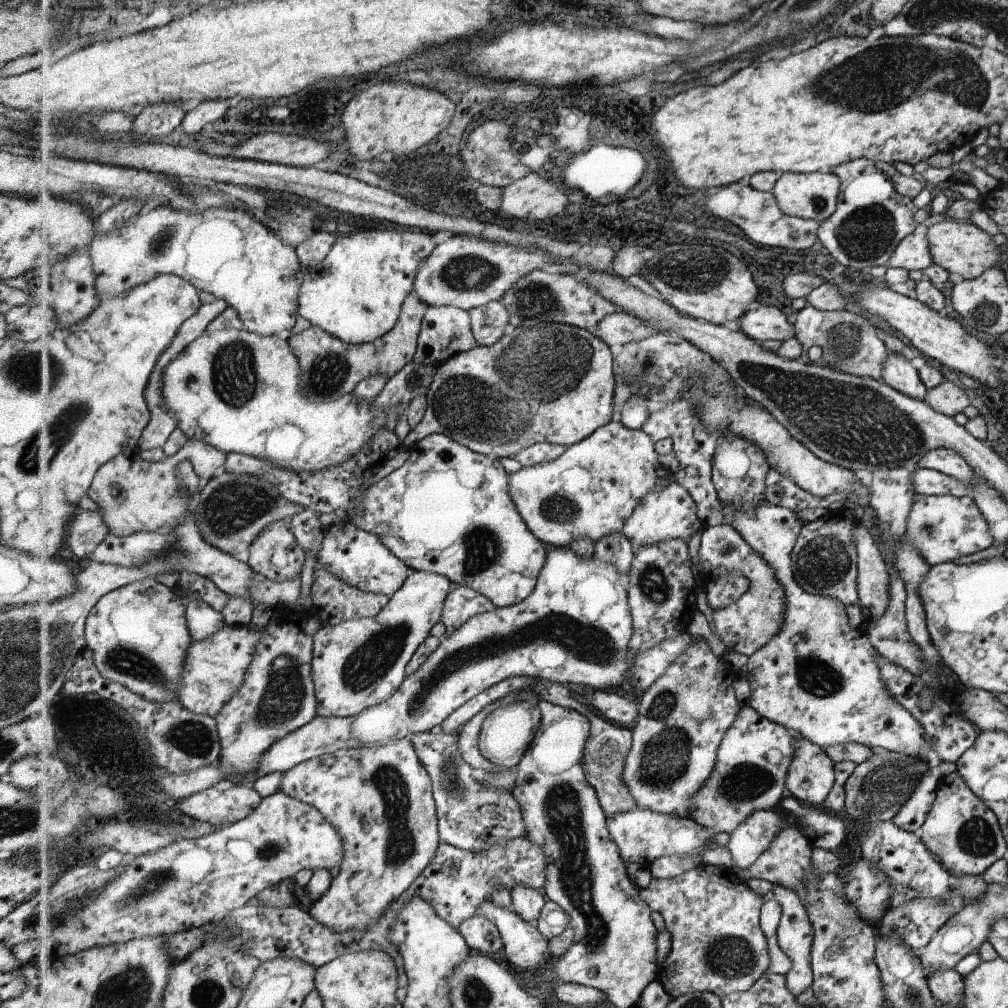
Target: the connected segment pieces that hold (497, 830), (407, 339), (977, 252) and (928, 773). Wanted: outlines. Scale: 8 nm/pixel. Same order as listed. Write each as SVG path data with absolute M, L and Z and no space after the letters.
M437 728L415 736L415 748L434 784L440 840L463 849L488 852L500 840L505 843L505 840L527 837L527 825L519 801L507 790L482 784L482 772L473 768L460 752L459 735L459 731L445 734Z
M413 290L401 306L399 322L395 328L383 338L359 345L347 344L333 336L331 332L319 326L311 325L299 334L287 336L295 356L301 365L301 388L307 400L322 402L337 402L343 396L351 394L363 382L364 378L374 374L383 374L387 378L399 374L409 362L413 362L418 351L418 338L422 329L429 304L419 298Z
M941 217L936 224L930 226L926 236L934 263L949 274L959 274L964 279L979 278L997 260L997 246L991 242L989 233L985 234L983 229L979 230L979 227L971 223L963 224Z
M940 762L931 769L925 768L910 798L906 800L898 814L891 818L891 822L905 832L917 833L929 814L938 784L946 775L955 771L956 767L955 763Z

